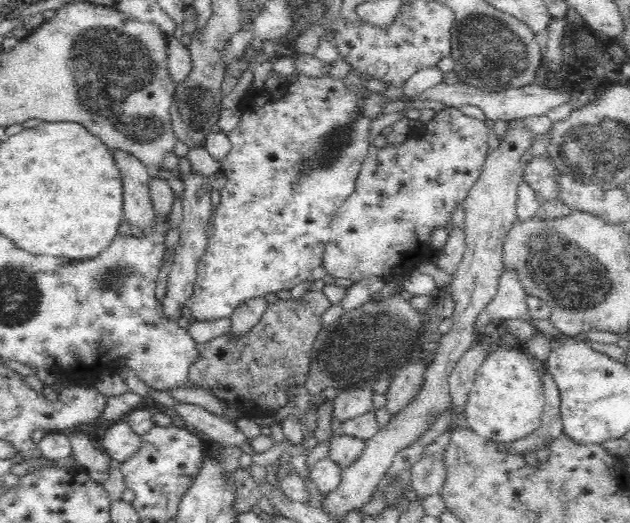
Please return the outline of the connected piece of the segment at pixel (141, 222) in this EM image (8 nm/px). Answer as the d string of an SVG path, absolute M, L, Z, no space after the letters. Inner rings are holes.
M113 151L124 186L124 218L140 230L154 229L156 219L150 196L151 171L126 151Z

